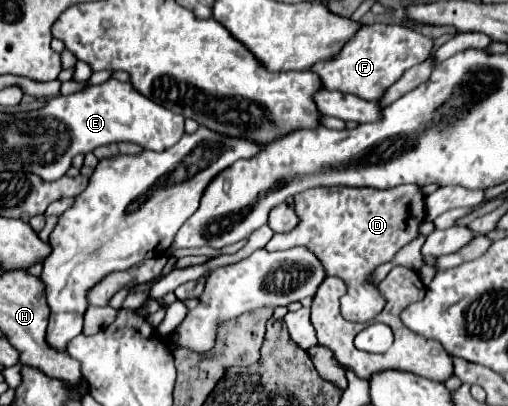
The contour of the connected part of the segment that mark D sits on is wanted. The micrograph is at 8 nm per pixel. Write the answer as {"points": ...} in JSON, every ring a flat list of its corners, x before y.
{"points":[[409,184,389,188,389,190,345,188,345,186,311,188,301,194,295,194,295,214,299,216,297,228,288,233,275,233,265,248,269,252,287,250,295,246,305,246,307,250,311,250,319,258,319,262,325,270,325,276,337,276,337,278,345,280,345,284,347,284,347,296,341,298,343,318,351,320,351,322,369,322,383,310,385,300,381,298,381,294,377,294,377,288,373,288,367,282,367,276,379,264,393,260,393,256,419,234,419,224,423,222,425,212,423,210,413,212,411,202,425,202,425,198,421,196,417,186,409,186]]}

